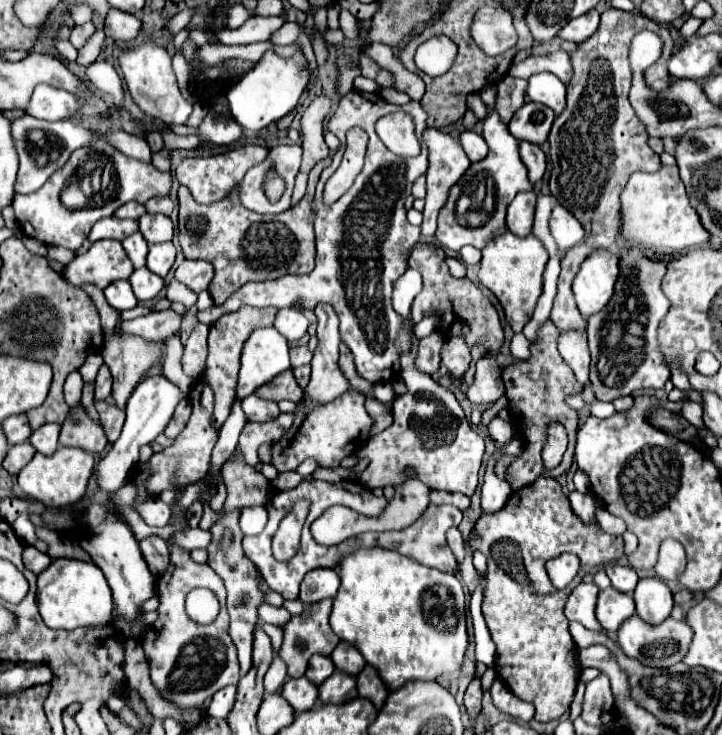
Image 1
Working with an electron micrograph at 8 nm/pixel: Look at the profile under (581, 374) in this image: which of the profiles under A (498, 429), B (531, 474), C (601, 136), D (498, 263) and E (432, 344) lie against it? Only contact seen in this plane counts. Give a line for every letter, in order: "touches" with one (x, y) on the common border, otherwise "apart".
A: apart
B: touches (567, 363)
C: touches (573, 329)
D: apart
E: apart

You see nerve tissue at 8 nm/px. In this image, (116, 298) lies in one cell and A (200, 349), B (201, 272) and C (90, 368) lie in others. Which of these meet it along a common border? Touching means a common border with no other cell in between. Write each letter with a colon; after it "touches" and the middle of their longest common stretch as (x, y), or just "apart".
A: apart
B: apart
C: apart

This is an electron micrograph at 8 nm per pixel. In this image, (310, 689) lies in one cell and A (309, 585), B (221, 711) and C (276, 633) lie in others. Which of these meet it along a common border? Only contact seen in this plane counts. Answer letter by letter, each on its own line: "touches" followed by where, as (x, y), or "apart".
A: apart
B: apart
C: apart

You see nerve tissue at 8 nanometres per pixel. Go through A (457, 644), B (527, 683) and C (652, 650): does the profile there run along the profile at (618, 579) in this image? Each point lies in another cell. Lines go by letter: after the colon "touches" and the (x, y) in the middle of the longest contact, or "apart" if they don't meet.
A: apart
B: touches (612, 562)
C: apart

